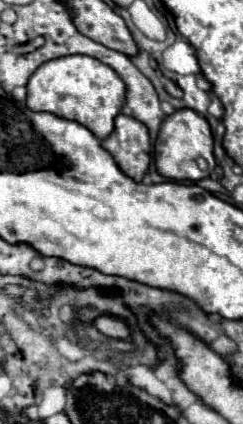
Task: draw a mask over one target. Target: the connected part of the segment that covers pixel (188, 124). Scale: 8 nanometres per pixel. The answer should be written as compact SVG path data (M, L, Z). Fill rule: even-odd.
M181 108L181 110L175 110L173 114L165 116L165 120L161 122L161 128L159 128L159 136L157 136L157 142L155 142L153 156L155 156L157 172L161 176L169 178L169 180L175 180L175 182L193 180L193 182L197 182L197 180L205 178L207 172L203 172L197 166L197 158L205 158L207 164L209 164L209 170L215 168L213 136L211 136L207 120L201 114L197 114L195 110L189 110L189 108Z

